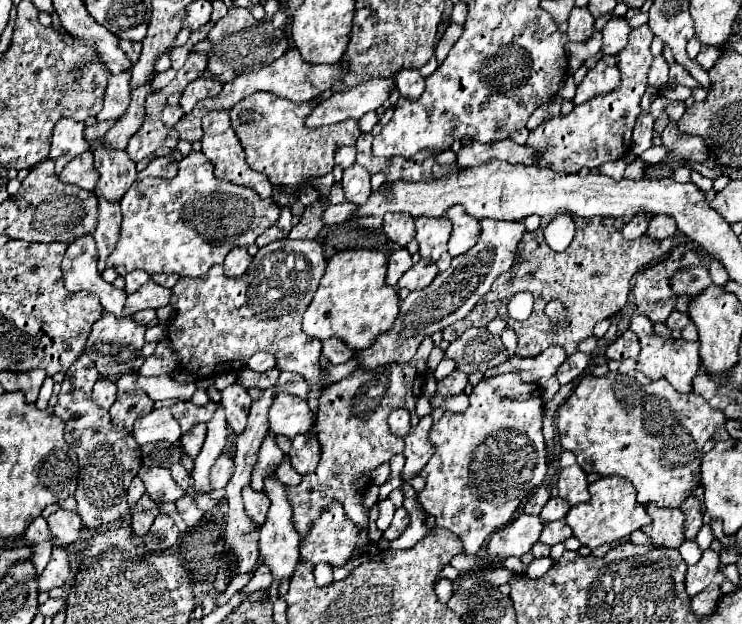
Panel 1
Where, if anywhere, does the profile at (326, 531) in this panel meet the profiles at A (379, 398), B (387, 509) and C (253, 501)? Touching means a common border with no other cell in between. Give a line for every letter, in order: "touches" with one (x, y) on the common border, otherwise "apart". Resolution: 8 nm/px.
A: touches (327, 505)
B: apart
C: apart

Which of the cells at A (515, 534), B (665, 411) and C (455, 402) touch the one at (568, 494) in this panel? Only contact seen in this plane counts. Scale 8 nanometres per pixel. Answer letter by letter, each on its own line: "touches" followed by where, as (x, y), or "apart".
A: apart
B: touches (581, 467)
C: apart

